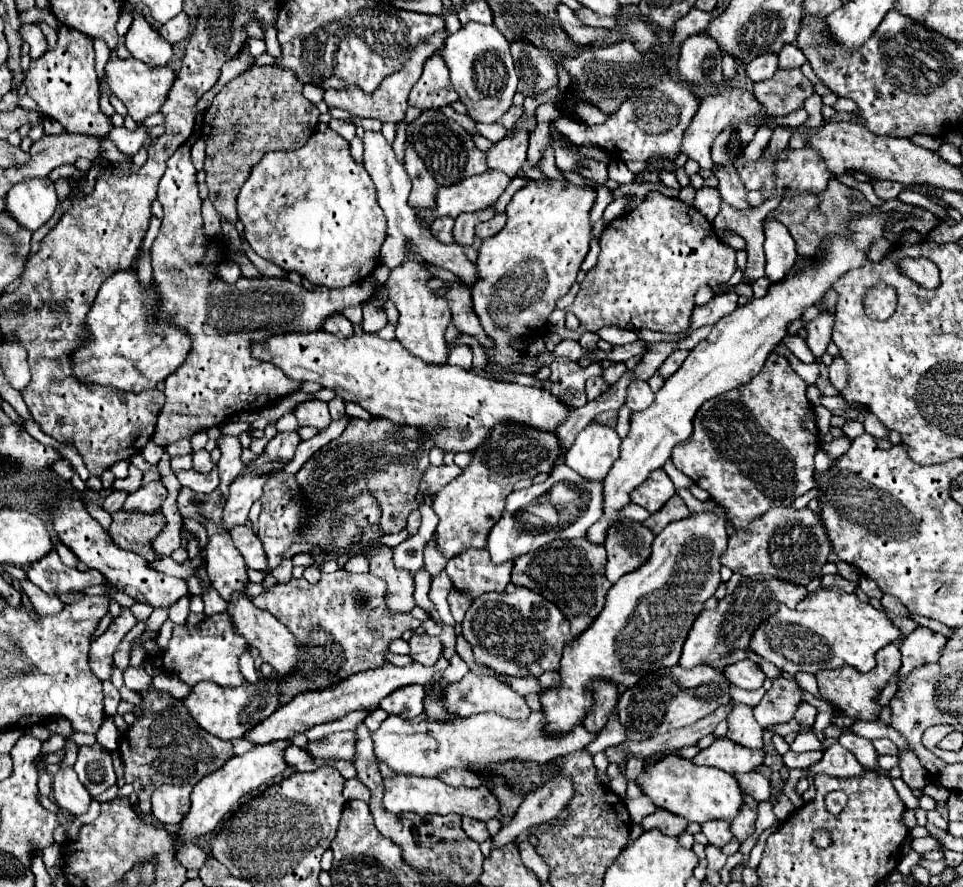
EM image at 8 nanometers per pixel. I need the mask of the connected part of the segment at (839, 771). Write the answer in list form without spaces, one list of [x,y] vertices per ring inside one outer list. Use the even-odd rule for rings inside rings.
[[[836,742],[828,750],[824,750],[824,758],[818,764],[806,768],[806,778],[816,776],[816,774],[852,778],[854,774],[862,774],[862,772],[864,772],[864,766],[856,760],[856,756]]]

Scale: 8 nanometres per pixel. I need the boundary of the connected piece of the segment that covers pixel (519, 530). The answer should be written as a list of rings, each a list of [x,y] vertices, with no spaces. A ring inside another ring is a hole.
[[[560,464],[556,466],[548,478],[542,482],[542,484],[532,484],[530,488],[522,488],[522,490],[514,490],[508,498],[506,498],[506,510],[502,514],[502,518],[498,520],[498,524],[494,524],[494,528],[490,530],[488,534],[488,552],[492,556],[492,560],[496,564],[500,562],[506,562],[506,560],[514,560],[526,552],[532,552],[532,550],[538,550],[540,546],[556,540],[556,538],[578,538],[578,536],[586,536],[588,528],[600,520],[602,516],[602,510],[604,510],[604,494],[602,494],[602,480],[596,480],[596,482],[590,482],[590,480],[584,480],[580,478],[572,468],[568,468],[566,464]],[[558,482],[574,482],[574,486],[578,486],[580,490],[584,490],[588,494],[588,506],[582,510],[582,516],[578,516],[572,524],[568,526],[560,526],[556,520],[542,520],[540,516],[532,514],[532,506],[536,502],[542,502],[542,498],[550,492],[550,488]]]

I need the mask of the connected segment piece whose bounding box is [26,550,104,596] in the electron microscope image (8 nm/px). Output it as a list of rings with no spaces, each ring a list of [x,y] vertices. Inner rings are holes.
[[[50,550],[50,554],[34,562],[26,574],[30,582],[54,596],[58,596],[60,592],[68,594],[72,590],[84,590],[92,584],[104,584],[104,574],[100,570],[80,572],[76,568],[70,568],[62,564],[56,550]]]

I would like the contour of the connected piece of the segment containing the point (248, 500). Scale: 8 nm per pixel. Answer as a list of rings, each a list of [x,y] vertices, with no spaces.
[[[246,472],[242,476],[238,476],[232,484],[230,484],[230,500],[224,506],[224,528],[232,530],[238,524],[246,524],[248,520],[248,512],[254,500],[258,500],[262,496],[262,486],[270,476],[266,474],[254,474],[254,472]]]

